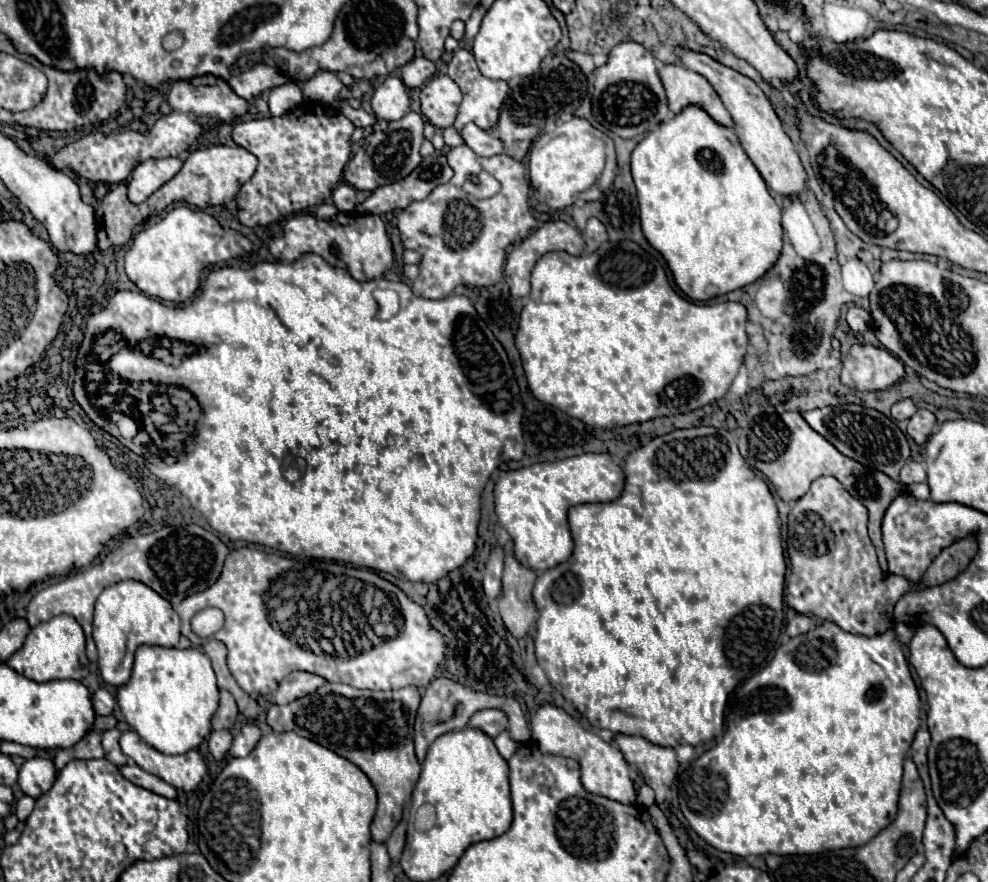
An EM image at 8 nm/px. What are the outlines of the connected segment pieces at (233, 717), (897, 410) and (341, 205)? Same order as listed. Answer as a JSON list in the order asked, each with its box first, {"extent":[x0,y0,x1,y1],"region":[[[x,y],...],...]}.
[{"extent":[213,690,237,730],"region":[[[221,690],[221,702],[219,702],[219,710],[213,716],[213,730],[223,730],[223,728],[233,728],[233,724],[237,722],[237,704],[235,698],[229,690]]]},{"extent":[891,400,917,421],"region":[[[903,400],[892,406],[891,416],[897,421],[909,420],[915,414],[915,410],[917,410],[917,406],[911,400]]]},{"extent":[333,182,357,212],"region":[[[341,182],[341,184],[335,188],[335,192],[333,192],[333,202],[335,202],[335,206],[337,206],[341,212],[351,212],[351,210],[355,208],[355,204],[357,204],[355,188],[349,186],[349,184],[345,184],[345,182]]]}]

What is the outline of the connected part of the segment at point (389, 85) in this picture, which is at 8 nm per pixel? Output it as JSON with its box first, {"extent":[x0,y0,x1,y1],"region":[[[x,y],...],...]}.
{"extent":[371,76,409,122],"region":[[[389,76],[373,94],[371,106],[377,118],[383,118],[387,122],[401,120],[409,110],[409,94],[401,78]]]}

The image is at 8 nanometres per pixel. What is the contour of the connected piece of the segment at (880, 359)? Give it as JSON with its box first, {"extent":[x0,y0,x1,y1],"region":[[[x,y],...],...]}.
{"extent":[841,346,903,390],"region":[[[853,346],[843,360],[841,382],[857,390],[879,390],[903,378],[903,364],[883,348]]]}

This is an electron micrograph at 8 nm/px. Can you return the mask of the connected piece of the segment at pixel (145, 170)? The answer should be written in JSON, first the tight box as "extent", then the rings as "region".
{"extent":[129,158,183,204],"region":[[[163,158],[163,160],[145,160],[141,162],[129,176],[129,200],[133,204],[145,202],[157,188],[161,188],[167,180],[171,180],[183,162],[179,158]]]}

